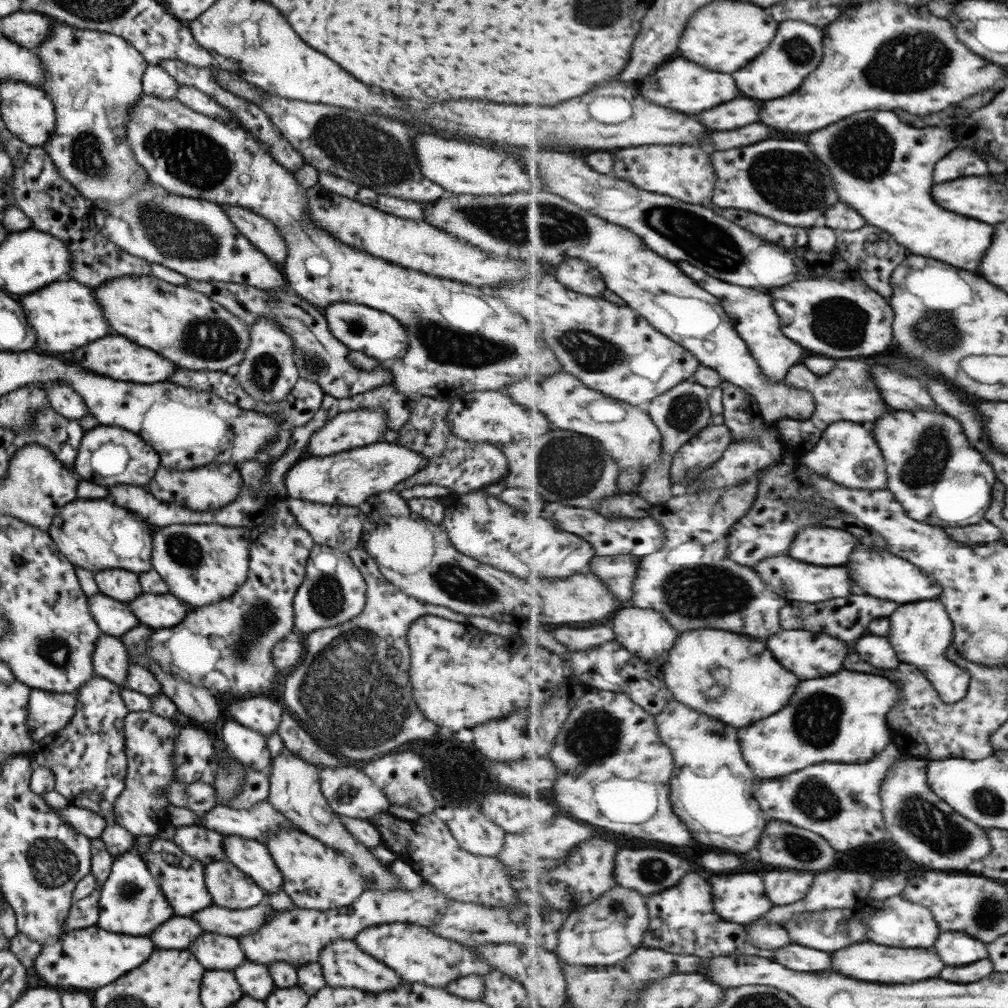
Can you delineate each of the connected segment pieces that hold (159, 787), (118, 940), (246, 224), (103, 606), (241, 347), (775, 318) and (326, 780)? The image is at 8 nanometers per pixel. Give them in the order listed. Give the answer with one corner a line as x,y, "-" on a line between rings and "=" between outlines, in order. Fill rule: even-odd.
127,711
122,724
127,770
124,789
114,800
115,812
110,823
124,828
134,836
154,836
168,823
165,808
169,804
164,797
164,790
168,784
176,781
172,775
172,754
179,730
169,719
151,711
=
95,924
87,928
65,931
59,939
44,944
40,948
39,956
34,959
32,972
51,986
81,988
92,992
145,962
151,950
153,944
149,938
107,932
=
223,205
222,208
229,221
245,236
245,239
253,244
253,247
257,248
259,252
263,252
277,268
281,269
285,260
286,246
274,224
257,216
255,212
247,208
229,205
=
99,592
86,597
88,611
101,634
119,637
124,632
136,627
139,622
129,612
127,604
=
131,275
103,282
93,294
115,334
161,354
179,369
228,372
243,358
249,326
199,292
151,275
=
679,260
676,262
677,266
685,274
693,276
693,280
701,284
701,288
708,289
713,296
717,296
717,298
722,300
725,313
733,318
732,324
735,324
741,338
752,349
753,356
756,357
764,375
768,376
768,380
781,380
783,382
789,369
801,363
805,357
811,354
804,346
797,344
797,342
782,331
781,320
775,311
773,297
769,296
769,292
765,292
765,290
757,292
758,289
729,284
709,276
705,270
699,270
697,266
693,266
689,262
681,262
=
319,767
318,769
321,794
335,815
370,821
372,818
377,818
379,814
388,814
388,800
363,771
357,770
355,767

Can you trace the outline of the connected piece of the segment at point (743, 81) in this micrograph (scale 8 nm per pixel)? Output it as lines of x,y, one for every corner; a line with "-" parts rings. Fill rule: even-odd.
801,20
781,22
779,32
769,44
769,48
757,60
753,60
749,68
741,68
741,72
733,74
737,76
737,84
741,84
741,92
759,100
773,100
793,94
795,88
803,86
805,78
817,68
817,64
822,63
825,35
823,28
817,28

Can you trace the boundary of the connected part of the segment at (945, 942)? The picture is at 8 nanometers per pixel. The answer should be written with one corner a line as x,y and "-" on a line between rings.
943,932
935,944
937,952
949,966
973,964
977,960
989,958
988,945
966,932

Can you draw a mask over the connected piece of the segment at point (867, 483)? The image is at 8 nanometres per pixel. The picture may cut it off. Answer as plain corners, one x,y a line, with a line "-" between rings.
841,420
831,424
819,444
807,454
803,454
799,463
847,488
878,491
888,484
888,463
885,461
884,452
872,427
864,423

